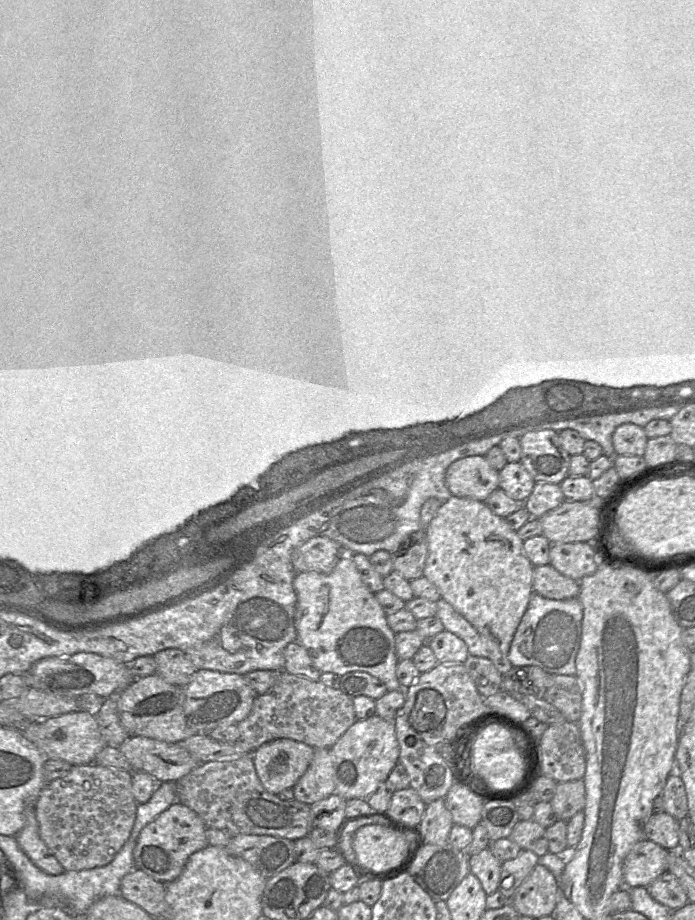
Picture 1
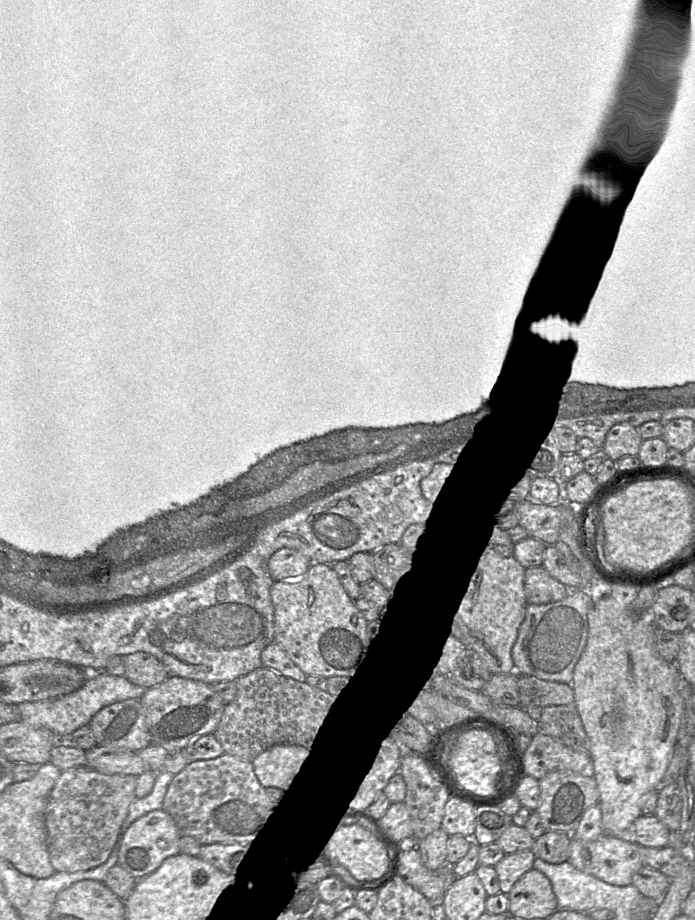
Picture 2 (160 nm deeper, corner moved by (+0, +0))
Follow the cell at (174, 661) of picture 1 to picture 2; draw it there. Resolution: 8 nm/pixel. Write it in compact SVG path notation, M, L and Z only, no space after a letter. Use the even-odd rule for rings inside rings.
M136 652L125 658L125 675L134 684L152 688L169 677L164 665L155 656Z

